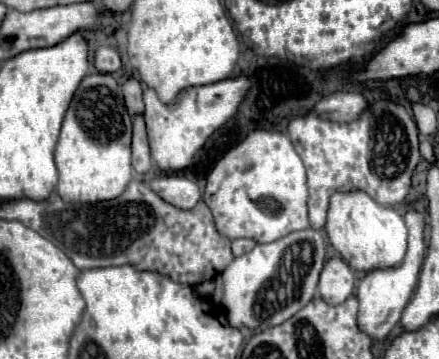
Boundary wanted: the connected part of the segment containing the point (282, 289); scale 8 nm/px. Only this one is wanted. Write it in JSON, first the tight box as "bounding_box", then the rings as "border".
{"bounding_box":[213,228,323,328],"border":[[[313,228],[291,232],[277,242],[257,244],[251,252],[233,258],[233,262],[215,278],[217,286],[213,300],[225,308],[227,320],[235,328],[271,328],[289,320],[315,296],[323,264],[323,234]]]}

